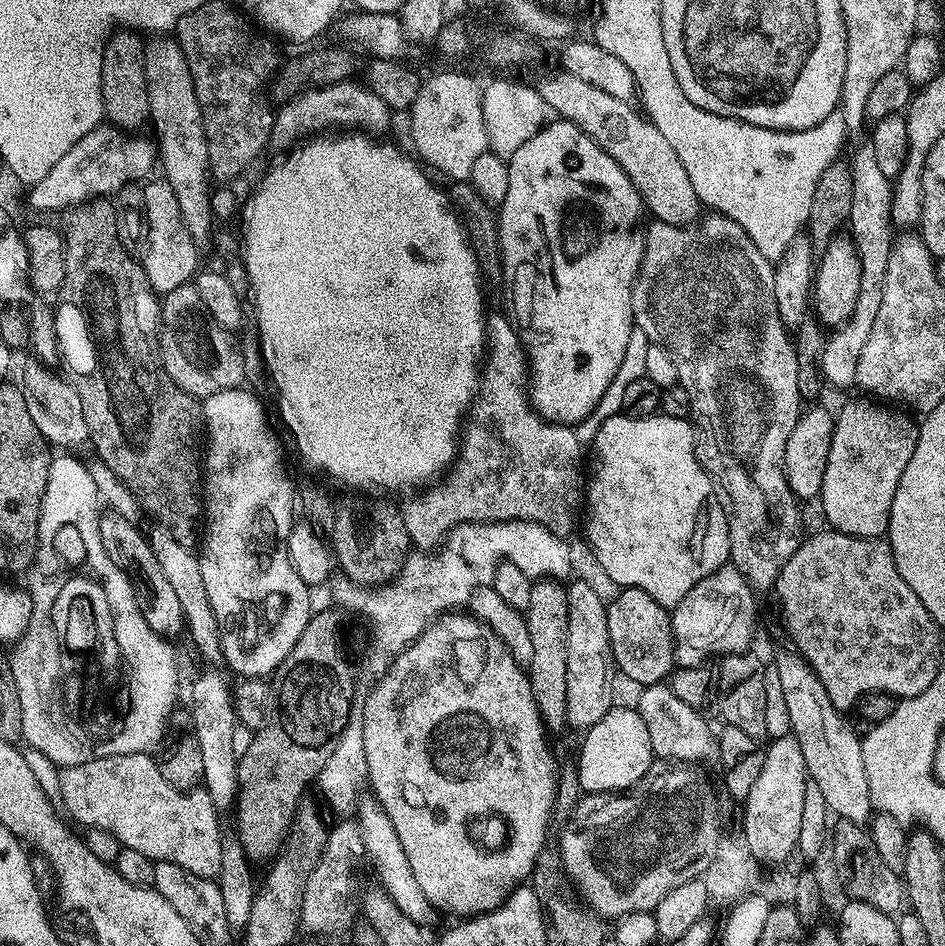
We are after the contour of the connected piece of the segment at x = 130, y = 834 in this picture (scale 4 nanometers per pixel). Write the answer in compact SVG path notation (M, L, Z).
M149 753L94 758L80 765L61 767L59 773L58 799L85 829L110 830L121 846L139 850L151 860L180 860L180 844L176 844L180 816L176 812L188 808L192 800L180 800L181 789L162 778L159 763Z

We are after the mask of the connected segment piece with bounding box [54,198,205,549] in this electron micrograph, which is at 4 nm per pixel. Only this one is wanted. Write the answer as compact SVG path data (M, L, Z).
M97 198L88 200L84 204L78 204L74 208L67 209L63 217L62 235L64 237L64 249L66 250L66 278L64 286L58 293L60 305L55 305L54 315L56 317L56 343L62 360L68 363L68 368L73 372L70 376L78 396L82 400L83 417L86 418L86 426L89 427L91 436L91 447L96 447L100 455L99 463L114 473L124 485L136 495L139 507L144 508L156 519L159 527L170 530L177 542L182 546L195 549L198 544L198 529L202 524L204 513L204 494L202 491L202 437L205 435L205 424L201 401L195 396L186 394L166 374L164 363L160 357L160 305L157 293L152 291L150 282L144 273L143 263L133 253L123 248L122 242L118 240L117 223L115 222L115 210L107 199Z

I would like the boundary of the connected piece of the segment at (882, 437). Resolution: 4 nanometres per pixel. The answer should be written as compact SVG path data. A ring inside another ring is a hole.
M860 398L864 400L848 400L845 402L844 405L840 408L840 413L837 411L834 416L834 423L832 425L832 434L831 434L831 442L830 442L830 453L829 457L827 458L826 462L826 471L823 475L823 484L820 487L820 494L818 497L819 503L822 502L822 510L824 512L825 518L828 520L829 524L827 524L831 531L833 532L841 532L842 534L850 534L854 538L870 538L871 540L883 537L888 530L888 523L890 522L890 506L894 502L894 490L898 490L898 478L902 478L902 470L906 470L906 462L910 462L910 454L914 454L914 446L918 442L918 434L920 433L917 421L914 419L907 411L901 410L899 407L896 406L889 406L887 403L884 402L877 402L875 399L872 398Z

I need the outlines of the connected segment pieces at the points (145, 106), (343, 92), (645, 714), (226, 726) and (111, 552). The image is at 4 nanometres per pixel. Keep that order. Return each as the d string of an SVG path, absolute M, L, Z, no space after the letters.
M120 30L109 37L103 52L100 97L105 119L117 129L136 130L149 121L149 91L146 90L145 43L137 33Z
M340 80L338 83L310 86L302 93L294 96L276 113L273 128L273 139L292 140L297 134L312 128L322 128L330 124L346 124L348 122L364 128L380 128L388 120L390 109L370 87L356 80Z
M667 683L650 684L639 689L640 697L634 701L634 707L639 712L642 722L646 722L646 730L650 733L650 746L657 757L666 760L687 760L689 762L703 761L703 756L714 748L714 732L708 729L708 724L701 713L694 711L686 702L680 701Z
M208 668L192 684L190 692L190 711L194 718L195 733L201 747L203 787L211 796L213 804L225 810L235 803L239 788L237 786L238 757L234 754L234 730L238 723L233 710L232 694L228 682L225 682L217 669Z
M111 510L101 511L98 534L102 534L102 550L106 550L110 562L114 562L118 570L128 575L128 581L136 591L138 610L142 618L146 618L146 626L150 626L150 630L154 630L158 636L173 638L179 632L181 635L186 628L182 606L163 570L158 567L158 558L154 558L154 550L148 544L147 535L143 531L140 533L136 526L136 520L122 518L122 514Z

